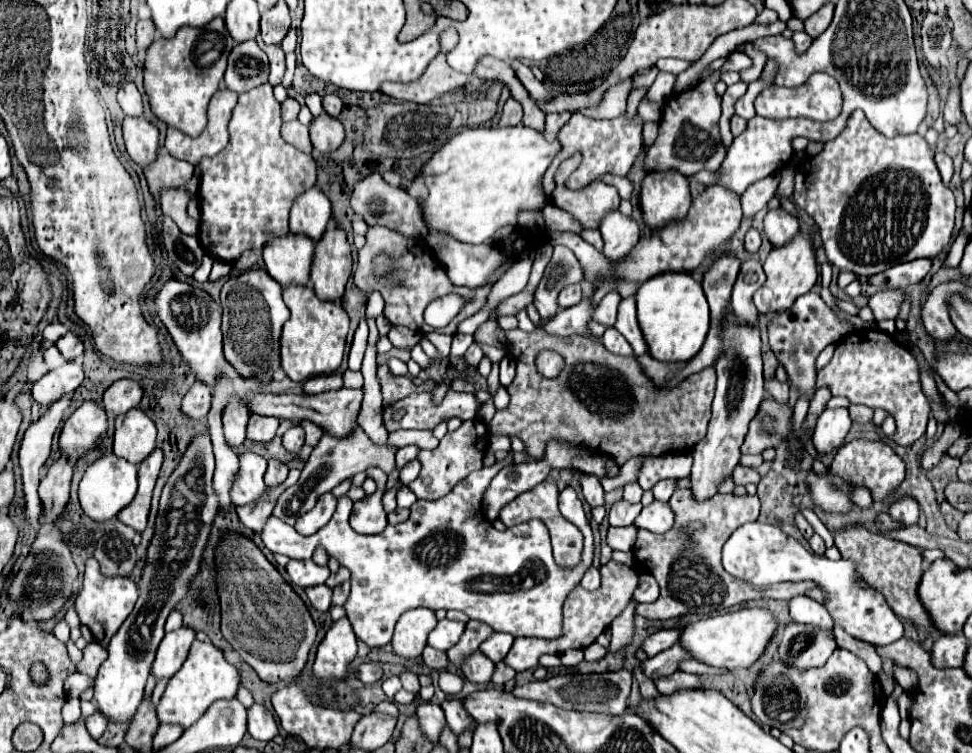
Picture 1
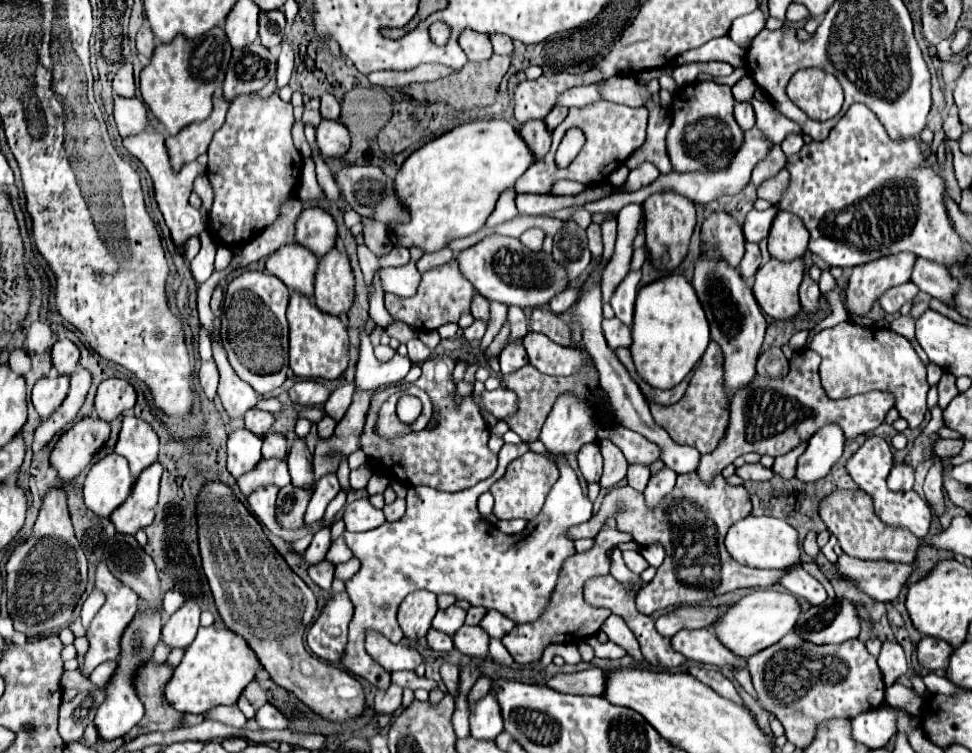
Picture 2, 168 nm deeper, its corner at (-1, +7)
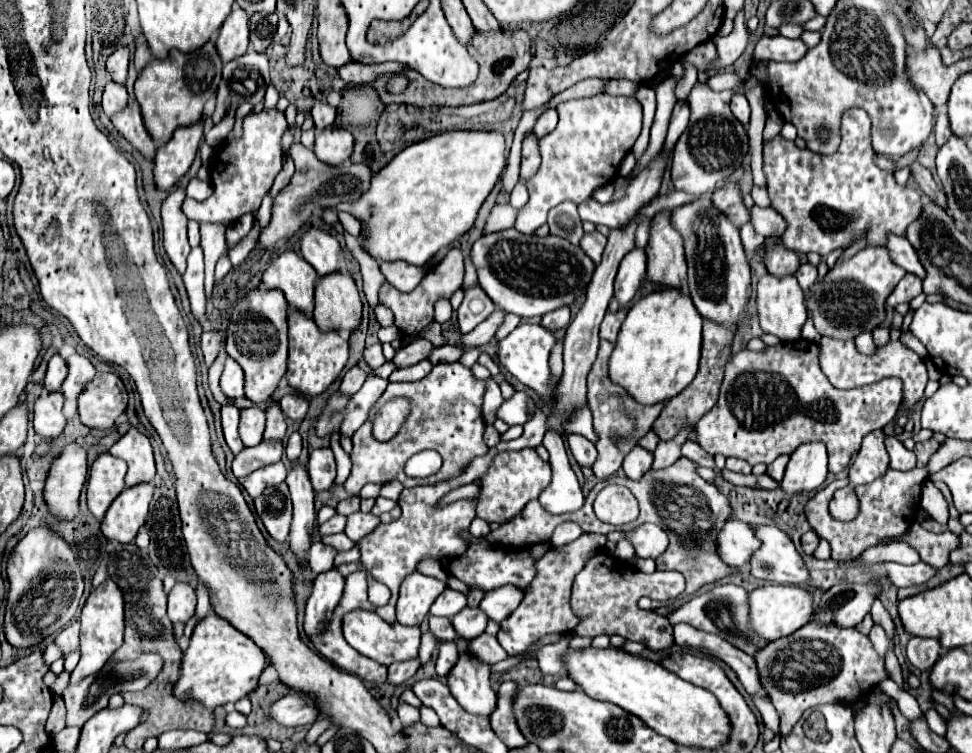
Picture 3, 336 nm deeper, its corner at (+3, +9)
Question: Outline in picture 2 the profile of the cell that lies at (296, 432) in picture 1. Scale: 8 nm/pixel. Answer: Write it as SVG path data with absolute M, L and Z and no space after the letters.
M298 438L292 444L292 450L288 454L288 470L292 478L292 486L310 490L314 484L314 472L312 472L312 454L302 438Z

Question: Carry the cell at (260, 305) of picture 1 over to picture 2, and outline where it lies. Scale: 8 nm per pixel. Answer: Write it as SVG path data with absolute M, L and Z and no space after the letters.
M244 272L234 278L222 302L222 344L236 374L248 382L258 396L280 388L288 372L288 308L290 290L282 280L268 272Z

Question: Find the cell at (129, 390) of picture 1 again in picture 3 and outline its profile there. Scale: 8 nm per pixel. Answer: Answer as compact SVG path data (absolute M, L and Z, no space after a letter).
M116 374L96 376L78 398L78 414L88 428L112 428L128 406L128 392Z

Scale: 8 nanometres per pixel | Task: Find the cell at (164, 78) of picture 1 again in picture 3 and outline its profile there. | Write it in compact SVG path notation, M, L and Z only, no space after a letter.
M212 40L206 42L200 50L188 54L180 50L170 50L168 58L164 60L154 58L144 66L134 84L134 92L142 108L148 132L158 144L166 144L176 128L190 126L202 118L202 108L210 98L210 94L220 84L220 74L222 74L222 60Z

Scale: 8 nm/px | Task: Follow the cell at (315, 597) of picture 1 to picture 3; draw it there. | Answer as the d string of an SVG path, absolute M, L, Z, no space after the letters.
M314 542L310 546L310 552L308 552L308 564L310 564L314 574L322 574L326 570L332 570L334 556L336 556L334 548L330 548L330 546L322 544L322 542Z

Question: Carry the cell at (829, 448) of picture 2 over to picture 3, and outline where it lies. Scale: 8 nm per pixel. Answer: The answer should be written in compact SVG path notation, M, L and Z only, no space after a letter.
M806 442L790 456L780 486L788 494L812 492L828 476L828 450L824 442Z

